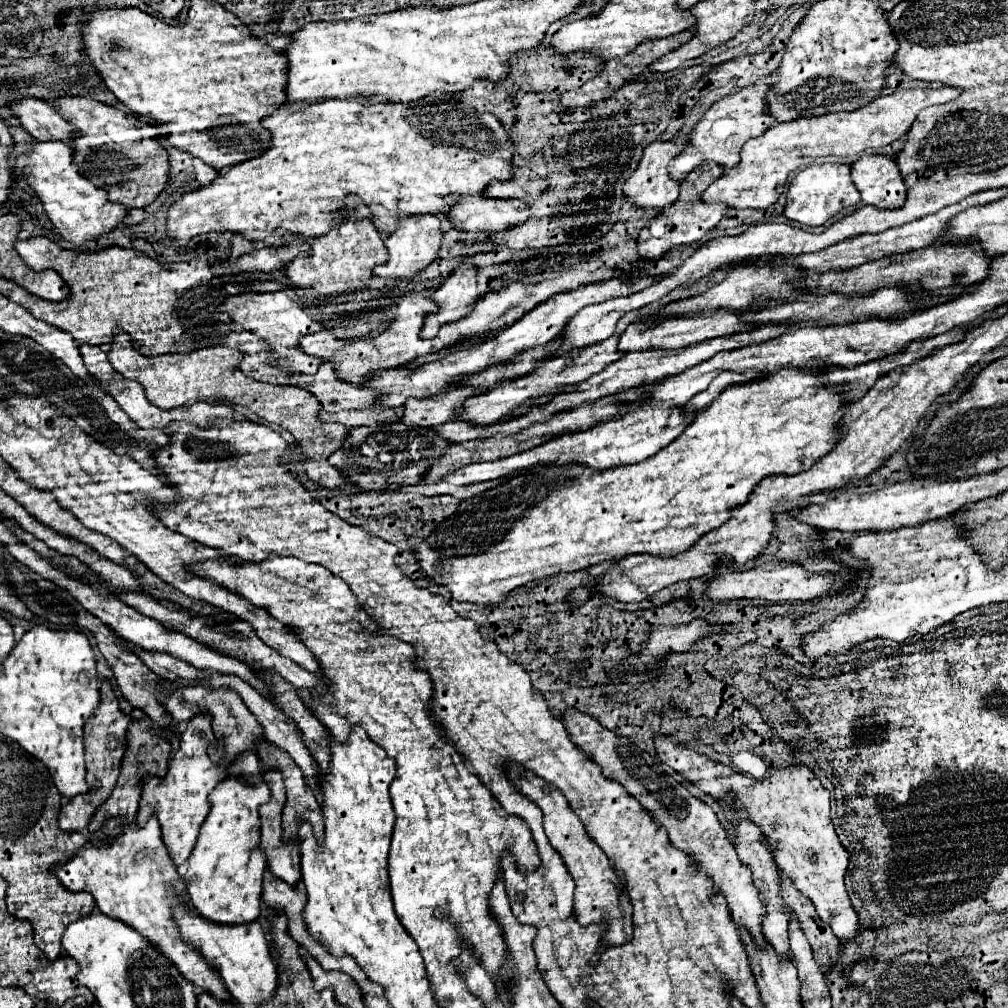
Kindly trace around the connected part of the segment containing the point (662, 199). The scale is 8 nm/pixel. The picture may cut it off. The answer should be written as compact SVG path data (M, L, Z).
M656 140L652 142L650 146L644 148L644 156L642 156L642 162L638 164L636 172L628 178L628 182L624 184L624 196L628 202L636 204L636 206L642 206L642 208L656 208L656 210L662 210L664 206L672 206L678 198L678 192L680 192L680 182L670 178L666 166L668 162L678 156L684 148L688 146L688 140L686 142L662 142L662 140Z

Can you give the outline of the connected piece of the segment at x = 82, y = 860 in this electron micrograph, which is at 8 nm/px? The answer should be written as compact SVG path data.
M152 816L144 828L138 828L136 824L122 826L118 818L112 818L104 824L102 832L110 836L108 844L96 848L88 842L86 846L82 846L76 856L68 860L68 864L62 864L56 870L60 882L72 892L90 892L100 912L114 920L122 920L124 924L140 932L142 938L146 938L156 950L168 956L172 964L176 964L178 972L188 982L206 990L218 1000L232 1002L232 996L226 990L220 974L204 960L204 956L196 948L184 944L182 934L172 918L172 904L166 900L168 890L174 888L180 902L190 902L190 898L186 896L184 882L162 842L156 816Z

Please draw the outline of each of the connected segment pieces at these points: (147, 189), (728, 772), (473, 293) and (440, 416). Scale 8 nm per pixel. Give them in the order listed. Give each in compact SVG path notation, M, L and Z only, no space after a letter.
M76 148L74 162L78 164L82 176L92 180L96 186L108 190L108 198L112 202L120 202L128 208L146 208L170 182L170 162L166 148L162 148L162 152L146 156L142 162L134 162L122 152L112 152L110 148Z
M656 740L656 752L658 752L658 758L666 766L670 766L678 774L682 774L688 782L696 784L704 794L710 794L712 798L716 798L718 802L724 802L724 804L732 804L732 802L726 802L730 796L734 796L734 798L738 798L738 802L742 802L750 820L756 822L764 830L764 836L768 838L770 844L778 846L778 850L774 850L774 852L776 852L776 864L780 864L780 870L794 882L794 886L804 896L808 896L812 900L820 920L832 928L834 936L840 942L850 942L866 930L860 924L858 914L854 912L852 902L850 902L848 892L846 892L846 886L844 886L844 876L848 870L848 852L840 844L840 840L834 832L832 820L830 820L830 794L828 794L828 790L824 790L820 780L812 774L812 770L808 770L806 766L774 768L772 774L764 782L758 782L756 778L742 776L742 774L734 772L734 768L724 766L724 764L716 764L708 756L692 752L690 748L680 748L680 744L672 744L672 740Z
M472 266L456 268L440 288L434 290L432 300L438 306L436 314L430 314L420 330L422 338L434 338L442 324L454 322L460 316L466 316L472 306L476 304L478 290L476 290L476 274L478 270Z
M452 388L428 398L408 398L404 402L404 414L398 422L406 426L422 426L422 428L432 428L440 426L448 420L454 418L454 412L462 408L462 404L472 398L482 394L484 390L480 388Z

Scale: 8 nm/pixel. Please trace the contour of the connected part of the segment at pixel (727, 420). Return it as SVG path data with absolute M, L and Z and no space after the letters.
M810 366L810 368L782 368L774 374L768 374L766 378L748 382L748 384L740 384L740 386L730 386L726 388L718 400L714 400L708 408L704 408L702 412L698 412L698 418L666 448L662 448L658 454L638 462L638 464L628 464L628 466L616 466L616 468L608 468L608 470L592 470L588 466L582 464L568 464L568 466L546 466L540 468L534 474L526 474L526 476L516 476L510 478L504 484L498 484L478 496L472 496L468 500L462 500L458 510L446 518L424 542L420 542L418 546L414 546L414 560L420 564L420 572L422 578L432 580L434 584L442 584L448 586L450 594L454 600L458 602L470 602L470 604L482 604L482 606L494 606L506 600L506 596L544 576L556 576L562 572L576 572L576 570L584 570L596 564L602 564L606 560L620 560L624 556L630 554L650 554L650 556L660 556L660 558L672 558L684 550L688 550L692 544L696 544L696 540L704 534L708 534L714 528L720 528L720 524L724 524L728 520L728 516L732 516L732 510L736 510L746 496L752 492L752 488L764 478L764 476L772 476L772 474L796 474L796 472L804 472L808 470L816 460L820 460L824 454L828 454L832 450L832 446L836 444L836 440L840 440L840 432L838 432L838 420L842 418L844 412L844 404L842 404L842 394L824 388L822 386L822 368Z

